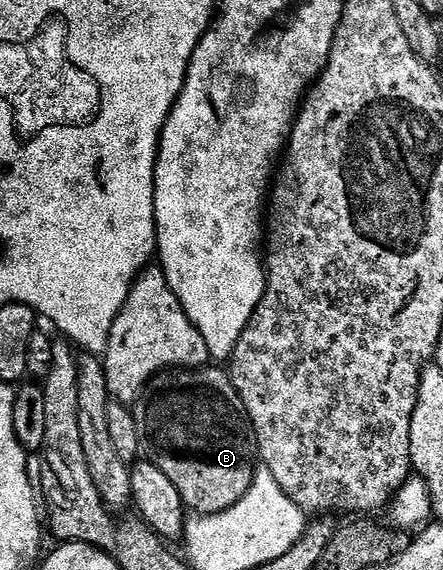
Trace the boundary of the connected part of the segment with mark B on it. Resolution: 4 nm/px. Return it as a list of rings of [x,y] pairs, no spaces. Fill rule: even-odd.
[[[220,366],[161,371],[132,404],[144,458],[167,473],[175,489],[179,489],[179,497],[183,497],[186,508],[197,515],[223,513],[238,503],[251,487],[255,464],[259,459],[257,434],[253,432],[247,409],[229,379],[228,370],[221,368],[220,371],[217,367]]]

